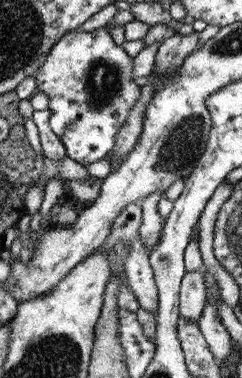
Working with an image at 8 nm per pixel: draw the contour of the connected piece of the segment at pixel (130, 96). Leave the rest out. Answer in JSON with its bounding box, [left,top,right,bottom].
[33,29,141,164]

